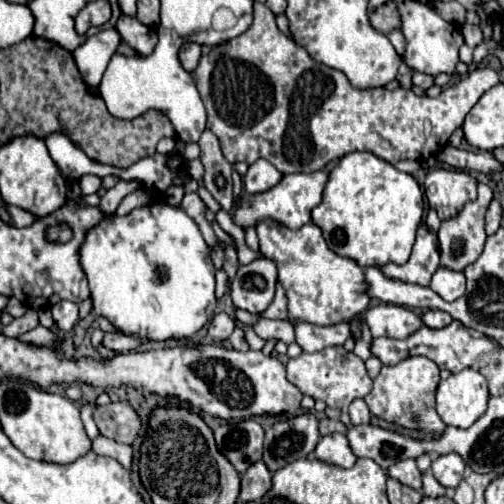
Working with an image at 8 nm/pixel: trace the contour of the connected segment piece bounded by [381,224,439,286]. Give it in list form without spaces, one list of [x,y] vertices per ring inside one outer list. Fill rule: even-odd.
[[[421,224],[407,264],[383,264],[381,272],[389,278],[429,286],[431,276],[439,268],[439,254],[437,254],[435,242],[437,242],[437,236],[429,232],[425,224]]]

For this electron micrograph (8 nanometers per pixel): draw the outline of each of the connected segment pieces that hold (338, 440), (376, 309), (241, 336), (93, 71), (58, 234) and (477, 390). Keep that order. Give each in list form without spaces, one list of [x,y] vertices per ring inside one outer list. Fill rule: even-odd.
[[[339,432],[321,436],[317,448],[315,448],[315,458],[323,460],[327,464],[335,464],[341,468],[351,468],[357,460],[357,456],[353,454],[347,438]]]
[[[379,304],[371,306],[363,314],[373,338],[375,336],[387,336],[387,338],[407,338],[415,330],[423,326],[421,316],[417,316],[413,310],[395,306],[395,304]]]
[[[235,328],[233,330],[233,334],[229,336],[229,342],[231,342],[231,346],[235,348],[235,350],[247,350],[249,348],[249,344],[247,344],[247,340],[245,340],[245,332],[243,332],[243,328]]]
[[[115,28],[111,30],[101,30],[95,36],[87,38],[79,48],[73,50],[75,64],[83,76],[83,80],[91,86],[97,88],[101,82],[101,76],[107,68],[109,58],[115,54],[117,46],[121,44],[121,38]]]
[[[53,224],[45,232],[47,242],[61,242],[63,244],[63,242],[71,240],[71,236],[73,236],[73,232],[71,232],[71,228],[67,224]]]
[[[471,368],[451,374],[437,388],[437,412],[447,426],[455,428],[469,428],[479,420],[485,414],[487,400],[487,380]]]

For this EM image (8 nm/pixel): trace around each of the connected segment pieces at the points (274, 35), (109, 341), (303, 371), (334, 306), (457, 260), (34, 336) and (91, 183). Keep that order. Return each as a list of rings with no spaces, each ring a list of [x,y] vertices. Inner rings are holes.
[[[263,2],[253,4],[253,24],[243,34],[215,46],[207,56],[201,56],[193,78],[207,108],[207,128],[219,138],[223,156],[231,164],[253,164],[255,160],[265,158],[281,174],[315,172],[325,168],[331,160],[355,150],[369,150],[391,164],[399,160],[427,160],[447,144],[451,132],[463,124],[477,100],[499,84],[495,70],[477,68],[459,84],[447,86],[437,98],[417,96],[407,88],[357,90],[343,72],[315,62],[305,48],[279,32],[275,14]]]
[[[107,332],[105,334],[105,346],[113,352],[129,352],[141,344],[135,336],[125,336],[123,332]]]
[[[325,348],[313,354],[303,352],[301,356],[291,358],[287,362],[287,380],[295,384],[303,394],[315,400],[323,400],[329,408],[339,408],[339,410],[343,406],[349,406],[351,400],[367,396],[373,386],[373,380],[367,376],[365,362],[357,358],[353,352],[347,352],[345,348],[343,354],[339,352],[339,348]]]
[[[263,220],[257,224],[259,250],[277,262],[279,284],[285,288],[289,322],[297,320],[309,324],[339,324],[357,318],[369,306],[369,288],[363,276],[363,268],[355,260],[339,256],[333,252],[319,226],[305,224],[299,230],[289,230],[273,220]]]
[[[479,184],[479,198],[475,202],[465,204],[465,208],[451,220],[441,222],[439,242],[441,242],[441,266],[451,270],[463,270],[467,264],[475,262],[485,244],[485,210],[493,198],[493,190],[487,184]],[[461,240],[463,246],[459,250],[453,244]]]
[[[37,326],[37,328],[33,328],[31,332],[23,334],[19,340],[29,342],[29,344],[35,344],[35,346],[51,346],[51,342],[53,342],[53,334],[51,334],[47,328]]]
[[[83,176],[81,178],[81,194],[95,194],[101,188],[101,178],[99,176]]]

